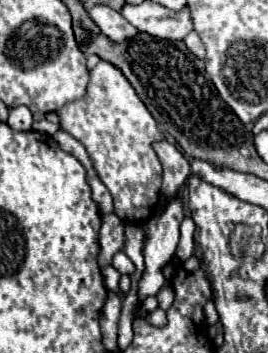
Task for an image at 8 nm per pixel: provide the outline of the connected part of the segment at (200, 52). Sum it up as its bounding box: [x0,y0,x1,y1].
[185,32,205,60]

